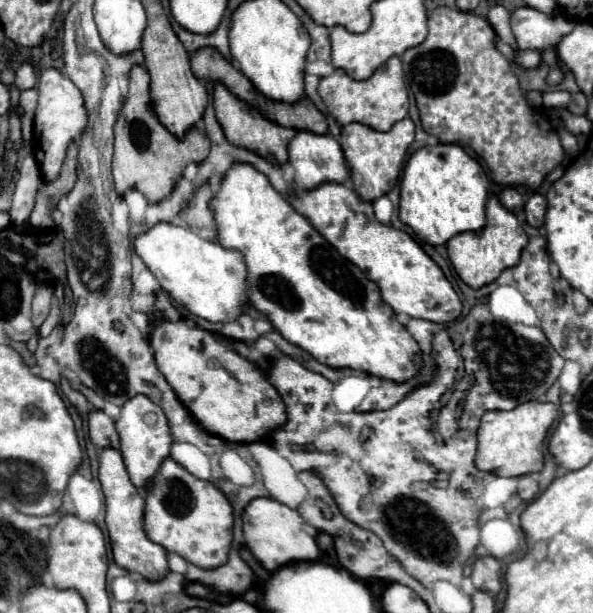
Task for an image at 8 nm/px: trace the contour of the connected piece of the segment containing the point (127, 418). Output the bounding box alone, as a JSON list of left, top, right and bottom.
[115,395,173,489]

